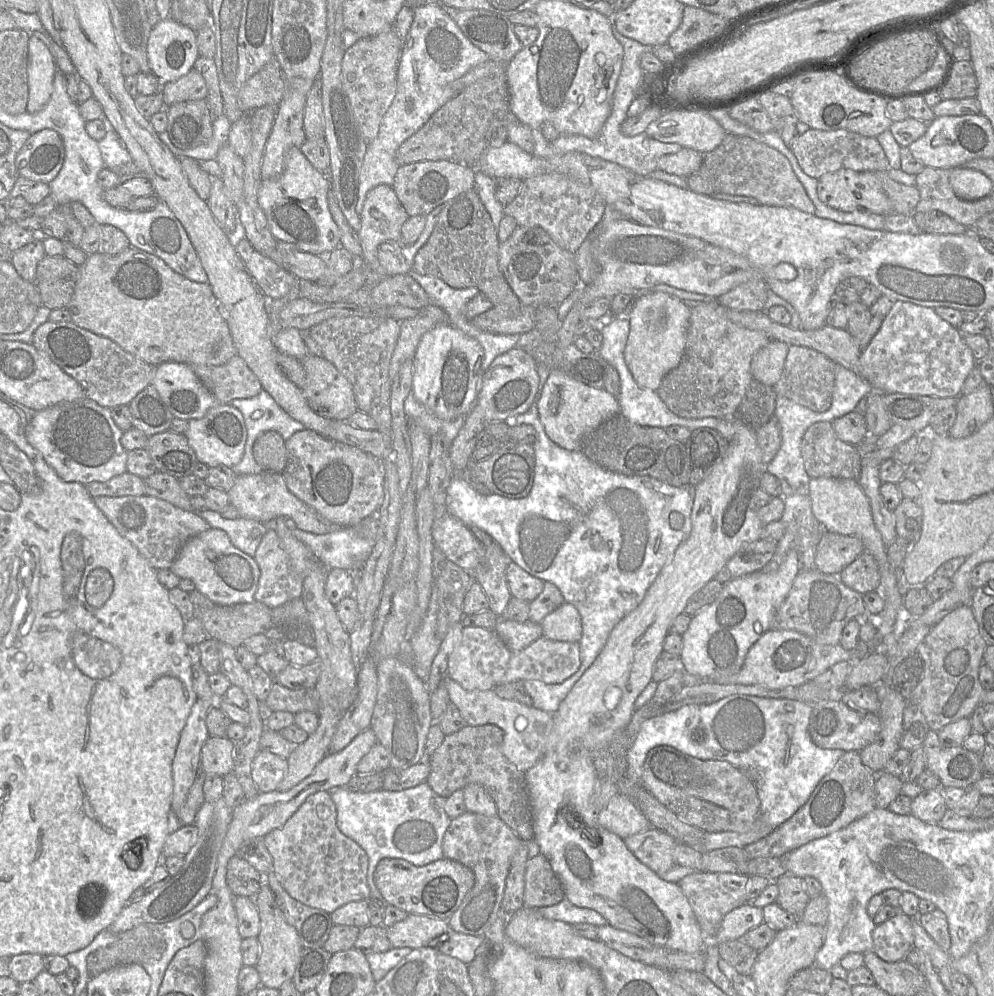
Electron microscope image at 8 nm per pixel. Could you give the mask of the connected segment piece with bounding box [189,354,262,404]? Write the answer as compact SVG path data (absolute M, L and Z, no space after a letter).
M238 354L219 366L189 366L217 403L228 404L235 399L249 399L262 390L259 380Z

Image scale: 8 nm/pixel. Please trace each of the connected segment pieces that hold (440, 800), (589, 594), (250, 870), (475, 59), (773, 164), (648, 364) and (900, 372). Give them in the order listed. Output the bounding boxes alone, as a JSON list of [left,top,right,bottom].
[[329,782,452,904],[445,363,694,715],[226,855,264,898],[356,3,489,216],[714,137,816,215],[624,291,691,391],[859,301,976,398]]

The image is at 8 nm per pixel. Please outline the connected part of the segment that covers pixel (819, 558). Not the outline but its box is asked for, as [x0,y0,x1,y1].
[815,531,864,575]

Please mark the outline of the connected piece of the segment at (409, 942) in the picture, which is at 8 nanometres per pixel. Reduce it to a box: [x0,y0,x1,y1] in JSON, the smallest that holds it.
[387,914,452,949]

